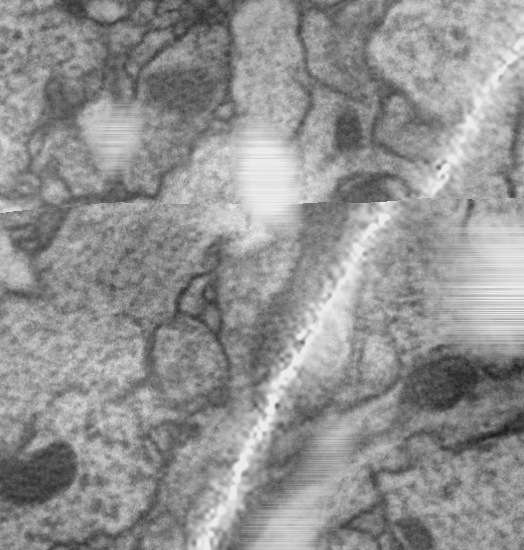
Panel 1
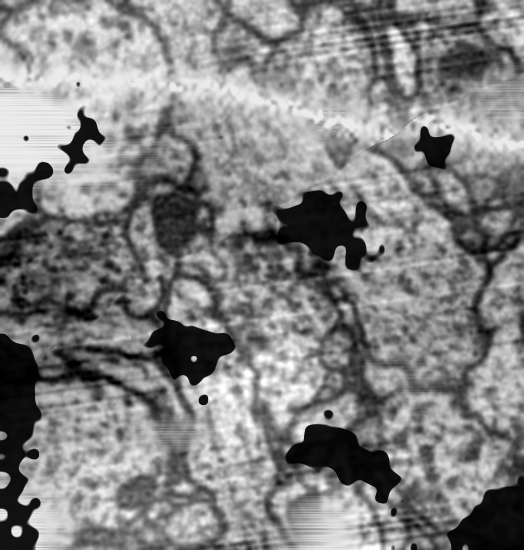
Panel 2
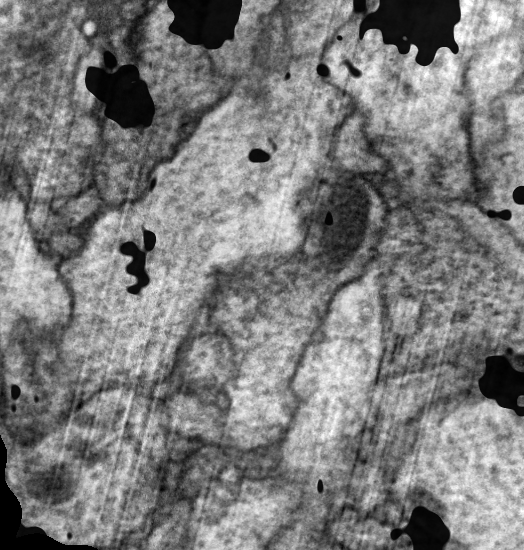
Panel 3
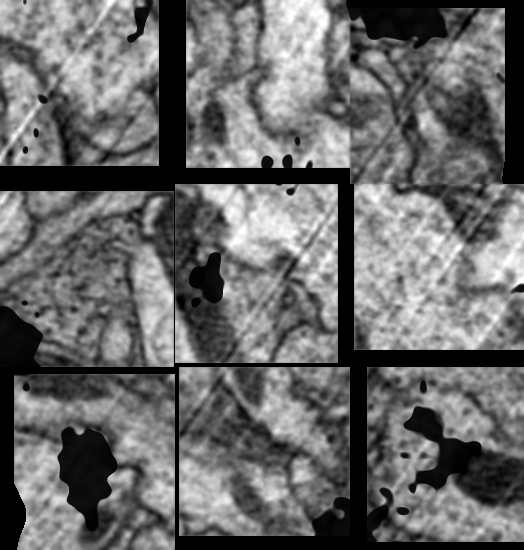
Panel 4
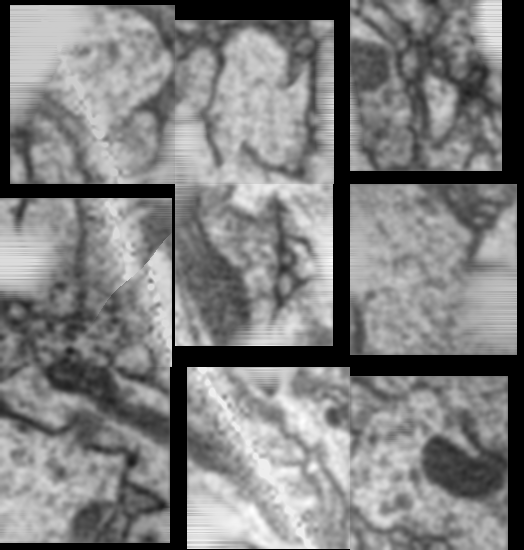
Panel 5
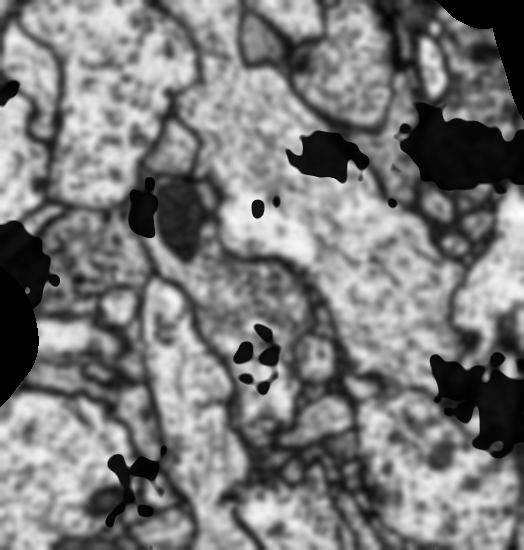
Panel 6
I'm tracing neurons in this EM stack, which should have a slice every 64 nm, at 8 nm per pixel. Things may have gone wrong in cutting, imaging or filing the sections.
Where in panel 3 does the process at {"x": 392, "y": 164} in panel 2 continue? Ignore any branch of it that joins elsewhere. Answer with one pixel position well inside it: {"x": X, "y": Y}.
{"x": 226, "y": 203}

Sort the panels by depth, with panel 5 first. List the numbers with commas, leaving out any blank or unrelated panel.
5, 1, 4, 3, 6, 2

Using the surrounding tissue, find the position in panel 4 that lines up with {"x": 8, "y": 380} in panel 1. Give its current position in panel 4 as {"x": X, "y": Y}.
{"x": 518, "y": 380}

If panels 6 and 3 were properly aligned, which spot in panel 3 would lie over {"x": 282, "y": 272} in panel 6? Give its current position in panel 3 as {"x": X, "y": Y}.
{"x": 241, "y": 272}

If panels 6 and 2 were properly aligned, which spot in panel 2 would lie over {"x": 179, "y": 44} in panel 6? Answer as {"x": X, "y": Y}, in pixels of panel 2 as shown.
{"x": 154, "y": 54}

